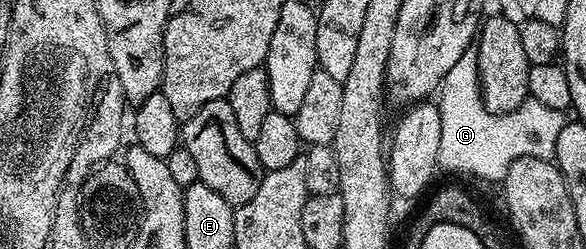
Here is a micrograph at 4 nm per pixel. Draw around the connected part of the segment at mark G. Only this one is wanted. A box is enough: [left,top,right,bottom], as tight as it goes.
[438,46,566,184]

